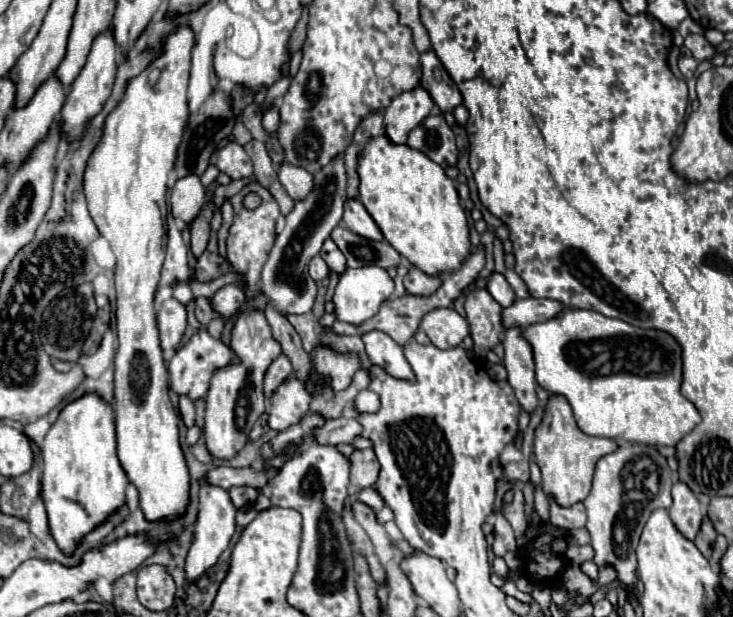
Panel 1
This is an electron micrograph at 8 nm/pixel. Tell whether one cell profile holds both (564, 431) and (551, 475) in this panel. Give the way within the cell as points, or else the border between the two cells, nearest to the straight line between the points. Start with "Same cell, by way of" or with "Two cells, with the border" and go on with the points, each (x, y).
Same cell, by way of (556, 455)

